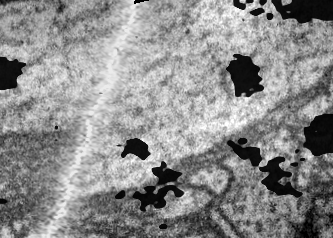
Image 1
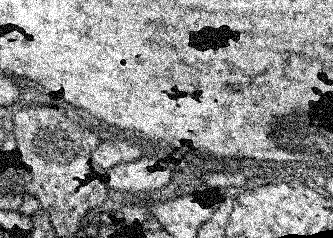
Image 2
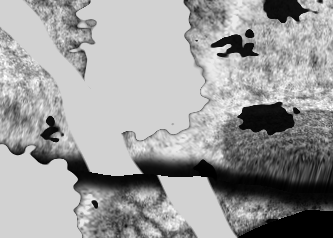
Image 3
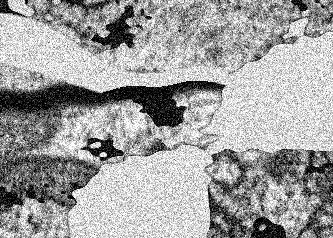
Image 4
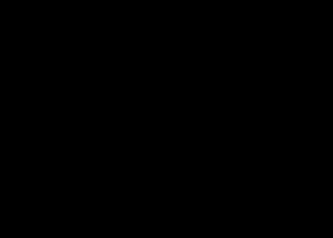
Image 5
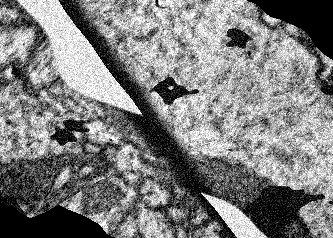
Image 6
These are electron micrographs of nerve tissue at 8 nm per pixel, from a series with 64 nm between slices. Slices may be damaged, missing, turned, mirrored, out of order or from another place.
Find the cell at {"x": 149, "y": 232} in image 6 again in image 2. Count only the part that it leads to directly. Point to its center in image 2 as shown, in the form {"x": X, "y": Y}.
{"x": 181, "y": 218}

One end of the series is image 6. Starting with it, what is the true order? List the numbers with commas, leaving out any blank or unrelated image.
6, 3, 1, 4, 2

